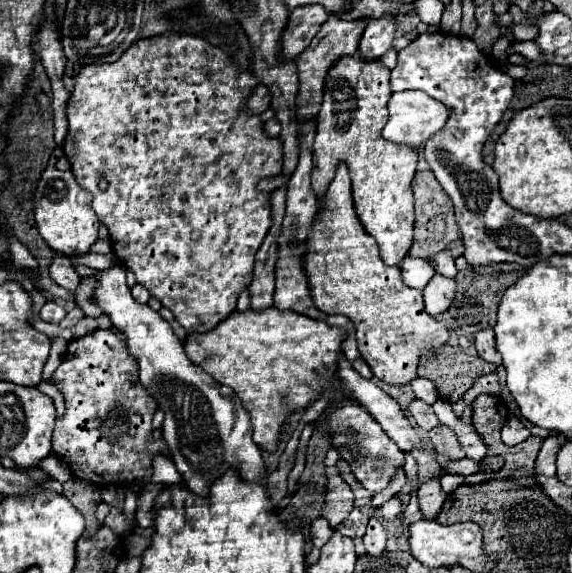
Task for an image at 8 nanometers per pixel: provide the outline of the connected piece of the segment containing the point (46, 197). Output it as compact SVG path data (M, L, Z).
M47 166L35 190L35 220L41 238L59 254L85 254L97 240L99 220L89 204L89 194L73 180L73 172Z

